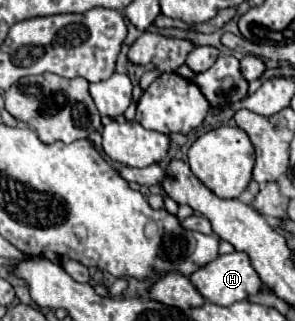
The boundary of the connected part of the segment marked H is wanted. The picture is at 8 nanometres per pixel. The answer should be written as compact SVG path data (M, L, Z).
M247 253L219 255L205 269L191 275L199 293L217 305L233 305L261 291L263 283Z

